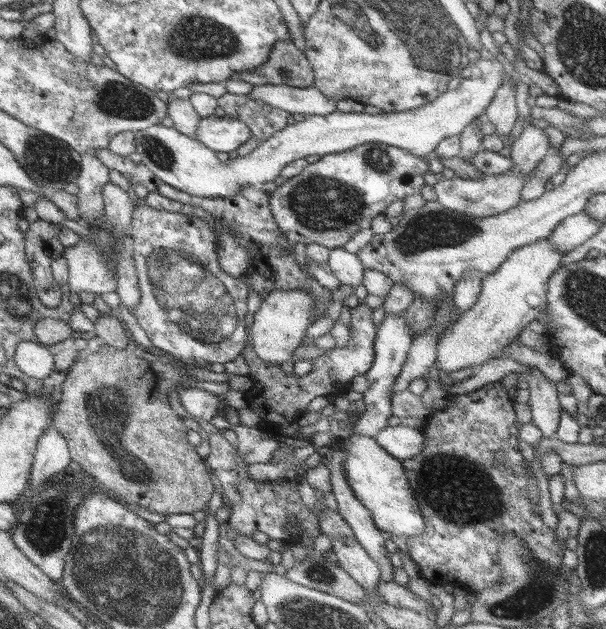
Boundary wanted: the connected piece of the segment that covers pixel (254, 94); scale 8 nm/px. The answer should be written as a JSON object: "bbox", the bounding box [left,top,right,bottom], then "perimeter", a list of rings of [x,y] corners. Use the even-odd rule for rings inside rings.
{"bbox":[249,85,336,116],"perimeter":[[[257,85],[251,89],[249,98],[261,101],[269,107],[281,109],[289,114],[303,116],[325,116],[334,113],[336,103],[327,100],[313,85],[307,88],[289,85]]]}

